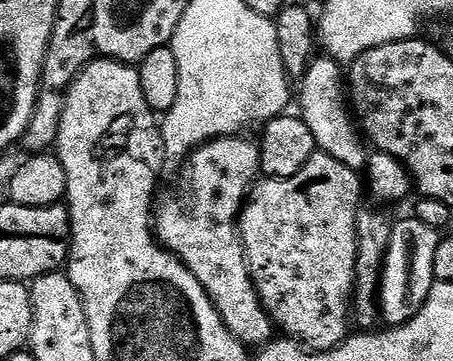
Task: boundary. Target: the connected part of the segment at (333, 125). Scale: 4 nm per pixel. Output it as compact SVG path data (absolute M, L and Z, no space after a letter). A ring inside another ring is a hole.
M313 58L309 62L307 71L303 78L299 80L298 99L300 95L300 109L302 111L300 117L307 125L317 148L323 154L342 161L348 168L361 170L367 162L368 151L367 148L364 149L365 144L355 127L346 102L346 79L342 74L341 64L334 59L320 58Z

